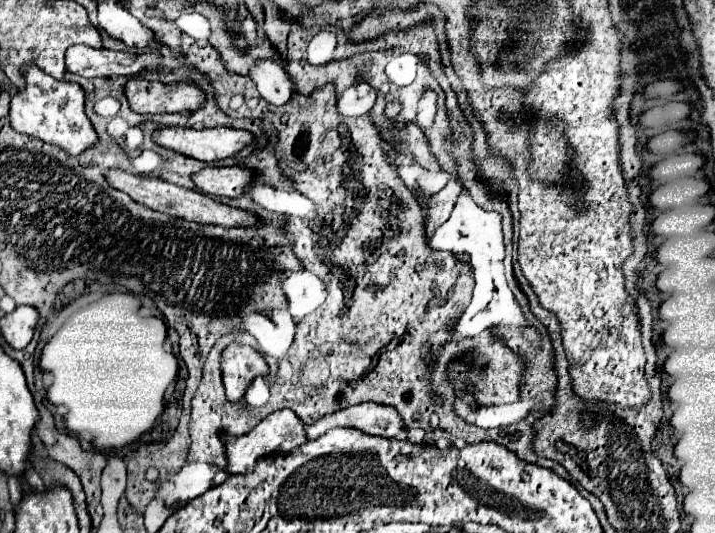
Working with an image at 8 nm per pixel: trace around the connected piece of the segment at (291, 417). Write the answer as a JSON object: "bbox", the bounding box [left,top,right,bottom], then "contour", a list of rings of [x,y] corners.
{"bbox":[225,409,307,473],"contour":[[[279,409],[273,411],[271,415],[267,415],[253,431],[249,431],[247,435],[241,437],[227,437],[225,439],[225,449],[227,449],[227,469],[231,473],[251,473],[255,469],[255,463],[271,453],[289,453],[295,447],[307,443],[307,435],[305,435],[305,423],[297,417],[297,413],[293,413],[291,409]]]}

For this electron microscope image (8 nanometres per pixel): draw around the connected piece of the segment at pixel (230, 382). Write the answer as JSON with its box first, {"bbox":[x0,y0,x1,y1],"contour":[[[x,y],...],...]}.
{"bbox":[221,343,269,403],"contour":[[[231,343],[223,351],[221,369],[223,369],[225,393],[227,393],[227,399],[231,399],[231,403],[239,403],[245,397],[255,377],[259,375],[265,377],[269,373],[267,363],[255,349],[247,345],[237,345],[237,343]]]}

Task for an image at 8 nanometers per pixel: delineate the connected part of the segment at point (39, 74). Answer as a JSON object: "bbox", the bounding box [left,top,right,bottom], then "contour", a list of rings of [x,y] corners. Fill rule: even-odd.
{"bbox":[11,67,99,157],"contour":[[[23,67],[27,81],[25,91],[19,91],[11,99],[11,127],[23,135],[37,137],[51,145],[63,147],[67,155],[77,157],[83,151],[97,145],[99,137],[85,113],[85,91],[79,83],[57,81],[51,75],[45,75],[39,67]]]}

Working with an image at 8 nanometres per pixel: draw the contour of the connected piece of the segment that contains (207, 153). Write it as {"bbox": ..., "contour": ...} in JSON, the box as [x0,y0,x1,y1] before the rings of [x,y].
{"bbox":[153,127,255,163],"contour":[[[163,127],[153,135],[153,139],[167,149],[205,163],[233,157],[241,149],[255,145],[253,133],[231,127],[213,127],[201,131],[193,127]]]}

